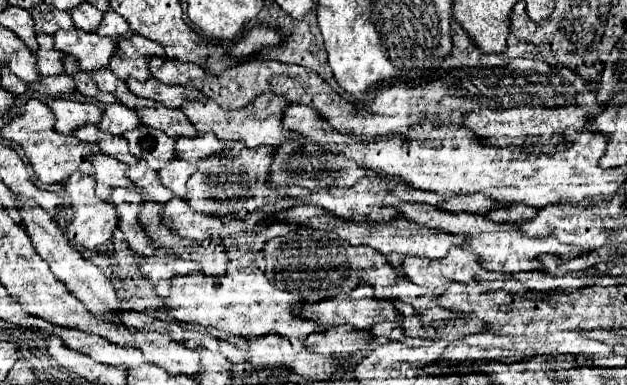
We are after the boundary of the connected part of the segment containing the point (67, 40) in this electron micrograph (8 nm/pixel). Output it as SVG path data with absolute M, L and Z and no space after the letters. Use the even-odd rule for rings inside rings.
M81 28L59 30L53 34L53 40L55 48L63 54L73 56L85 72L107 68L109 58L115 52L115 40L99 36L95 32L85 32Z

